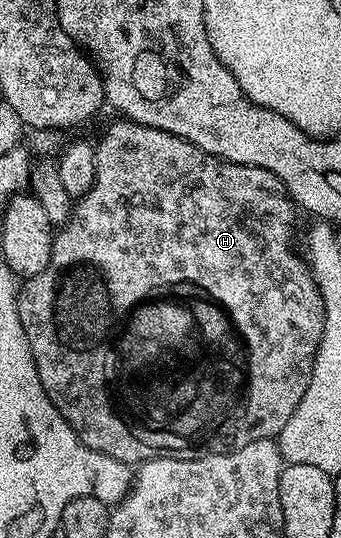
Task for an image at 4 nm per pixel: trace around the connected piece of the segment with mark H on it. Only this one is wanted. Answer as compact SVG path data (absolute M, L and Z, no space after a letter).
M119 120L110 122L105 127L100 141L95 142L96 158L94 159L94 167L96 170L94 171L94 183L73 204L72 213L68 216L68 220L59 226L58 232L53 236L50 261L46 263L46 267L42 271L38 271L38 275L27 278L19 286L16 294L18 319L22 319L22 331L26 331L26 339L30 343L30 351L38 371L38 379L42 379L42 387L46 391L50 403L54 403L54 407L58 407L62 419L66 419L66 423L70 423L70 427L78 435L78 439L82 439L82 443L86 443L86 447L90 447L94 451L102 451L102 455L110 455L119 461L139 463L149 461L155 457L194 459L195 457L205 457L207 453L227 453L229 449L237 449L246 443L254 443L263 437L275 438L282 431L282 427L286 427L290 415L294 415L294 411L306 391L308 379L312 374L312 360L316 357L316 348L322 339L322 327L324 326L324 304L312 274L308 271L308 262L301 254L299 257L298 254L292 253L292 224L296 221L296 213L298 214L297 206L289 197L288 192L284 190L284 184L274 174L262 167L230 163L202 151L184 137L170 135L166 131L154 127L139 125L137 121Z

